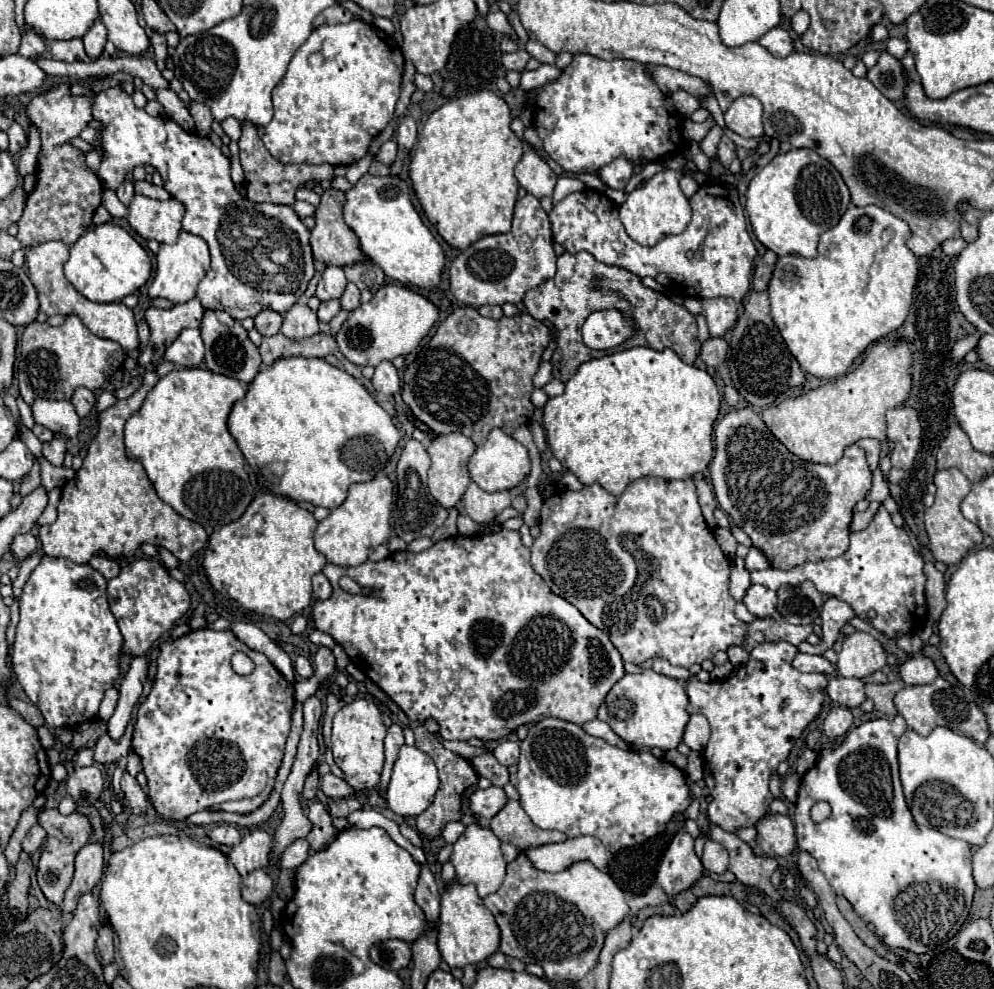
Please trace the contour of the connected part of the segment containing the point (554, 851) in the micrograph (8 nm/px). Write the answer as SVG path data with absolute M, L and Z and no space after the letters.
M593 836L569 838L559 844L543 844L537 848L525 848L521 852L527 856L533 868L543 872L563 872L581 860L589 860L599 870L607 870L607 862L611 858L603 842Z

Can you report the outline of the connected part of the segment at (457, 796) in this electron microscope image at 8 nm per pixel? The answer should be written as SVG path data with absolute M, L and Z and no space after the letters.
M419 724L417 728L413 728L413 732L415 732L415 746L433 758L435 766L439 768L439 778L441 778L441 786L439 786L439 790L435 794L435 802L423 814L417 816L417 830L419 830L419 834L425 836L425 838L429 838L429 840L433 840L433 838L441 836L441 830L443 830L443 826L447 822L461 820L461 816L463 816L463 812L461 812L461 794L469 786L477 784L479 774L473 770L473 766L469 764L469 760L465 760L463 756L459 756L459 754L443 748L443 744L437 742L435 736L431 732L427 732L427 728L423 724Z

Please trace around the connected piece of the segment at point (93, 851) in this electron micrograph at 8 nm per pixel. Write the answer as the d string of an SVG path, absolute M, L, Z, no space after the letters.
M85 844L77 856L75 856L75 876L73 882L65 894L65 900L61 904L63 912L73 912L77 906L77 900L81 894L91 892L93 886L103 876L105 858L103 858L103 846L101 844Z

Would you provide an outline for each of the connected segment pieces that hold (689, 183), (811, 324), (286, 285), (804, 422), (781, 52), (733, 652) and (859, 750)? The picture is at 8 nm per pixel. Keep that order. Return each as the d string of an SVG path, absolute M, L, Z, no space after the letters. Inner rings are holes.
M683 174L683 178L681 178L681 190L683 190L683 194L687 198L691 198L697 192L697 188L699 188L699 184L693 180L693 176L691 174Z
M851 204L841 216L839 224L821 234L817 258L809 260L801 256L785 256L777 262L767 290L771 298L771 316L803 372L817 378L837 378L851 368L853 360L869 344L883 338L891 330L897 330L905 322L913 304L913 290L919 272L917 256L907 248L909 236L911 230L907 222L893 216L891 212L881 210L879 206L857 208ZM861 214L873 216L873 226L869 232L861 232L855 226L855 220Z
M109 88L99 92L93 100L93 118L103 126L103 152L101 152L101 182L105 188L117 190L125 182L127 172L135 166L149 164L165 180L165 190L185 206L183 230L201 236L211 253L211 266L205 278L199 282L197 298L203 308L225 310L231 318L255 318L261 310L269 308L285 314L295 302L299 292L303 294L313 278L313 256L309 246L309 230L303 226L291 206L279 204L253 204L247 198L239 202L239 192L229 176L229 158L213 146L205 136L185 132L167 116L149 116L143 108L133 104L133 98L121 88Z
M905 340L877 342L871 346L865 360L861 362L861 366L855 368L855 372L849 372L833 382L827 382L817 390L809 390L809 394L801 394L799 398L793 400L789 398L773 408L765 408L763 422L791 454L799 456L801 460L817 464L835 464L843 456L843 450L861 438L879 440L881 445L879 466L890 494L899 505L899 513L905 520L901 487L887 480L892 465L886 445L885 414L889 408L897 408L905 404L905 400L909 398L913 386L909 374L911 364L913 364L913 350Z
M773 28L769 30L761 40L759 40L761 46L765 46L773 56L779 56L779 58L785 58L793 52L793 40L789 36L787 30L783 28Z
M733 646L731 650L727 650L727 654L729 654L729 662L731 662L735 668L743 666L743 662L749 660L749 654L747 654L741 646Z
M899 714L893 720L869 720L849 730L841 748L821 752L817 764L803 776L795 804L795 830L799 850L809 852L817 860L819 870L831 882L833 890L845 896L867 924L875 926L875 934L889 948L925 954L949 942L959 932L971 910L975 880L971 874L969 844L939 830L919 826L907 808L897 766L897 740L905 730L907 724ZM821 800L829 802L831 816L821 824L813 824L809 812Z

